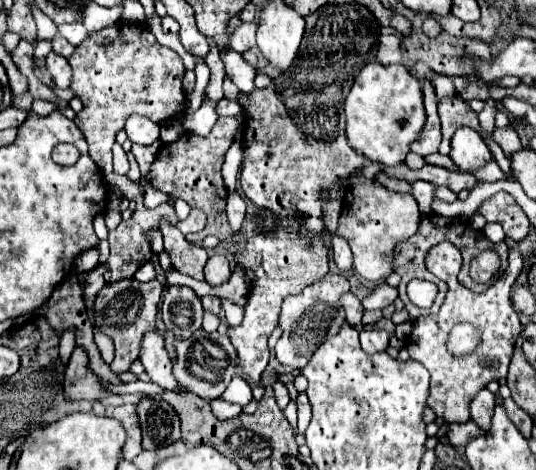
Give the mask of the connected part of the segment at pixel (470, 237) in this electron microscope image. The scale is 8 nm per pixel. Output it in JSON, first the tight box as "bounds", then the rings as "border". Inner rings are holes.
{"bounds":[395,214,507,306],"border":[[[431,214],[429,218],[421,220],[417,234],[411,236],[407,242],[403,242],[403,244],[397,246],[397,250],[395,250],[395,272],[417,272],[417,274],[415,274],[417,278],[429,280],[429,282],[437,284],[439,294],[437,294],[437,298],[435,298],[435,302],[433,302],[433,304],[437,304],[437,306],[441,306],[441,302],[443,302],[443,298],[445,298],[447,284],[441,282],[439,278],[435,278],[435,276],[427,270],[427,266],[425,266],[425,256],[427,256],[427,252],[429,252],[435,244],[439,244],[439,242],[443,242],[443,240],[453,242],[453,244],[461,250],[461,254],[463,254],[463,268],[461,268],[461,272],[459,272],[459,282],[461,282],[463,286],[471,288],[473,292],[483,292],[483,290],[489,286],[489,284],[477,284],[477,282],[473,282],[471,276],[469,276],[469,262],[473,260],[473,250],[495,250],[495,252],[499,254],[499,258],[507,258],[507,246],[505,246],[505,242],[493,246],[493,244],[483,236],[483,232],[481,232],[481,230],[473,230],[473,228],[469,226],[469,222],[463,222],[463,220],[459,220],[459,218],[443,218],[443,216],[437,216],[437,214]]]}

